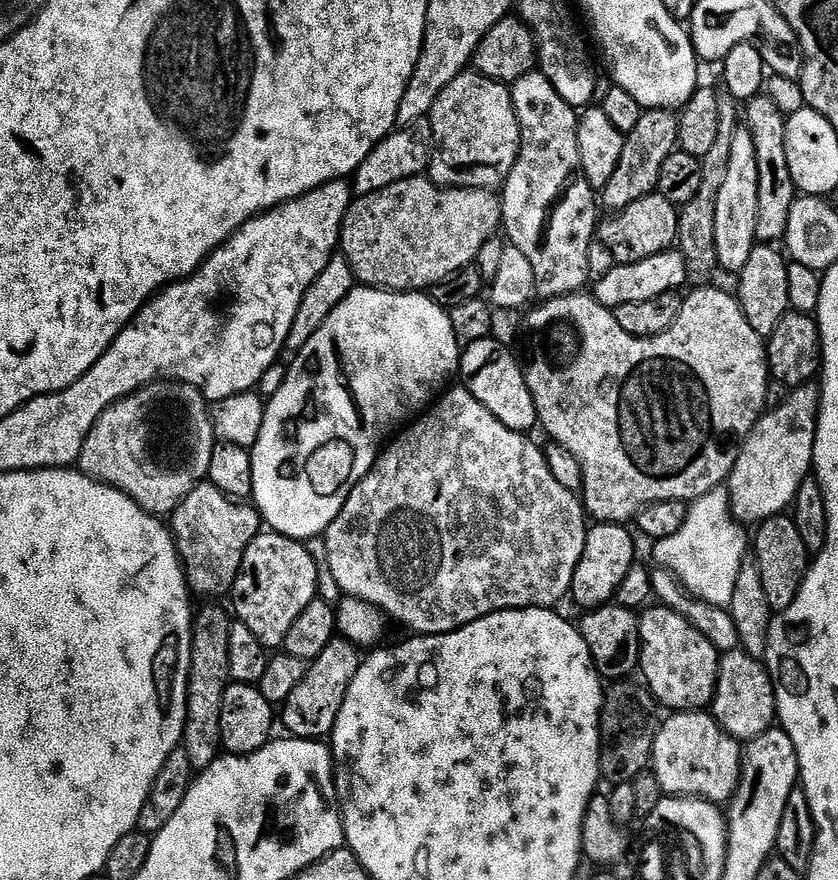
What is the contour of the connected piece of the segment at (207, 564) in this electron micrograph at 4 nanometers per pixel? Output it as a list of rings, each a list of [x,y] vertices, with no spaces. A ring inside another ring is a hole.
[[[210,482],[200,483],[189,491],[178,508],[184,527],[180,536],[178,532],[178,551],[191,587],[204,596],[216,596],[219,592],[227,593],[235,584],[250,542],[262,531],[262,517],[251,503],[237,502]]]

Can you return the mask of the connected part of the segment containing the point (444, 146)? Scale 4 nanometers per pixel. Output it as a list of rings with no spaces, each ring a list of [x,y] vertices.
[[[465,70],[438,94],[430,119],[433,125],[444,124],[444,141],[439,141],[438,151],[433,155],[430,165],[430,179],[441,186],[457,188],[499,189],[512,173],[516,159],[520,157],[522,133],[516,117],[516,107],[512,101],[512,90],[507,84],[500,84],[475,70]]]

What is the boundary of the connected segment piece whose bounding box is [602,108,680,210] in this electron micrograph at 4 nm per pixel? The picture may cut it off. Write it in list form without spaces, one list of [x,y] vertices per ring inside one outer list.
[[[653,108],[643,113],[644,117],[637,122],[632,128],[632,133],[627,133],[624,149],[622,150],[622,158],[618,162],[618,166],[614,170],[614,174],[610,174],[610,182],[602,190],[602,204],[611,210],[623,210],[630,207],[634,202],[638,202],[642,198],[653,195],[659,186],[660,175],[662,174],[662,166],[666,160],[670,158],[672,152],[677,151],[680,139],[678,138],[678,126],[680,121],[675,111],[667,108]]]

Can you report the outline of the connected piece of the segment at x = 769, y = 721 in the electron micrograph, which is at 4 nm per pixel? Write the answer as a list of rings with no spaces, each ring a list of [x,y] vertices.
[[[737,646],[720,657],[720,679],[716,681],[716,698],[710,705],[711,715],[720,727],[737,741],[755,741],[773,727],[777,719],[776,689],[769,669],[755,655]]]

